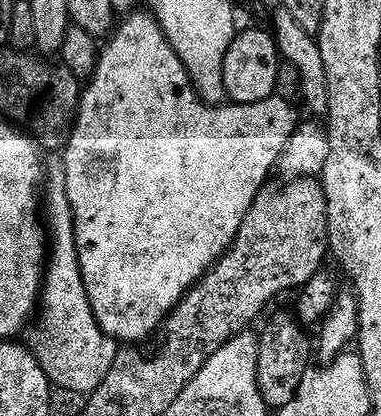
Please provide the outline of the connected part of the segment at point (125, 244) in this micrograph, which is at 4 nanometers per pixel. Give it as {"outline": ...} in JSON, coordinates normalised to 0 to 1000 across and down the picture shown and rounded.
{"outline":[[[323,41],[310,75],[286,84],[278,113],[268,111],[255,132],[255,159],[236,178],[199,267],[199,291],[189,303],[184,332],[184,411],[168,421],[178,452],[184,495],[194,505],[194,531],[205,565],[205,623],[215,647],[215,671],[231,702],[231,721],[262,788],[312,827],[367,827],[404,791],[423,786],[454,752],[459,736],[475,726],[499,695],[543,651],[564,637],[567,625],[596,608],[593,572],[612,575],[646,507],[667,476],[703,438],[706,423],[732,397],[732,380],[751,341],[787,296],[787,281],[738,231],[722,231],[669,255],[538,255],[525,226],[509,214],[507,195],[480,195],[467,180],[465,123],[433,91],[430,77],[404,72],[394,43]]]}

